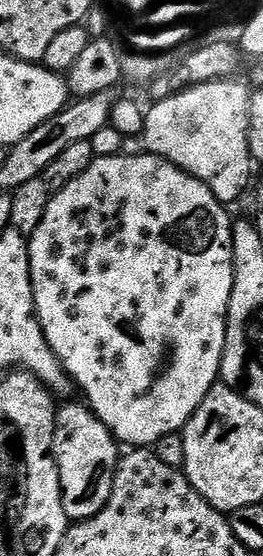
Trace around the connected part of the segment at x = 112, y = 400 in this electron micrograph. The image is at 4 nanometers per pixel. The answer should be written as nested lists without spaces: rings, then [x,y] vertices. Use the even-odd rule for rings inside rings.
[[[152,155],[125,156],[94,157],[91,167],[87,167],[79,179],[71,179],[67,187],[54,192],[47,215],[43,215],[43,223],[39,223],[33,236],[28,238],[31,283],[37,322],[43,327],[43,335],[51,351],[61,360],[69,380],[80,392],[81,389],[85,392],[84,400],[93,414],[111,430],[122,446],[153,447],[169,433],[181,433],[184,430],[199,403],[203,403],[207,391],[218,384],[221,376],[225,320],[233,290],[233,221],[229,217],[230,210],[215,199],[213,192],[202,181],[187,175],[170,161],[162,161]]]

